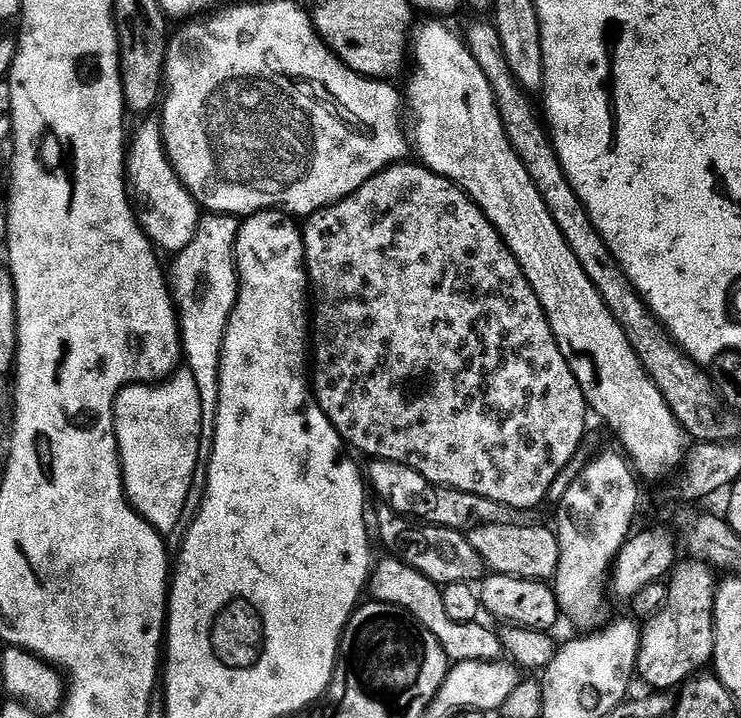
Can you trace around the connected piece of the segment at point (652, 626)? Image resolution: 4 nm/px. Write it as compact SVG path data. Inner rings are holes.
M703 562L691 563L681 563L675 569L671 577L672 589L668 592L668 605L642 628L636 672L639 679L641 676L652 690L679 689L704 670L699 668L704 668L707 664L709 667L713 663L718 584L715 579L712 581L713 573L709 565Z

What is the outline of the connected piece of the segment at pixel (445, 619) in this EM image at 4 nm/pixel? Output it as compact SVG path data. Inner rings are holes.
M387 558L375 567L374 577L370 586L377 601L381 604L393 604L406 610L426 630L430 630L444 647L444 652L452 662L474 662L475 660L488 660L496 662L501 659L502 645L500 637L494 631L483 628L483 623L463 624L454 622L450 614L446 614L446 606L442 606L442 588L430 578L418 574L418 570L410 564L404 563L400 558Z

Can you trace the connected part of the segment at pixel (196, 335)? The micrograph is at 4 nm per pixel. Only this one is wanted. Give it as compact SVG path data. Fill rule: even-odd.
M204 214L198 222L193 241L185 249L175 253L172 269L166 272L168 287L180 326L182 360L198 382L198 394L202 398L202 438L198 442L198 466L194 466L194 478L190 482L190 494L186 494L186 506L182 506L182 518L178 526L167 533L169 553L179 554L188 537L190 526L198 518L208 485L208 467L214 446L218 398L220 397L220 359L224 354L224 339L236 299L240 296L240 274L236 271L236 235L242 220L227 214Z

